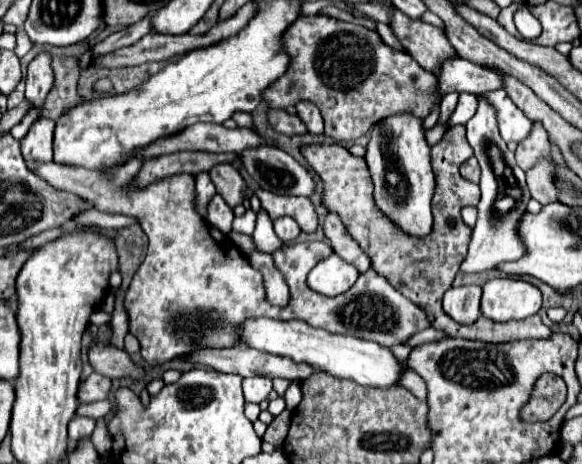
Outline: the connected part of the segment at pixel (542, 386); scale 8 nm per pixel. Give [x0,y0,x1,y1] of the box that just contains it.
[521,374,565,422]

